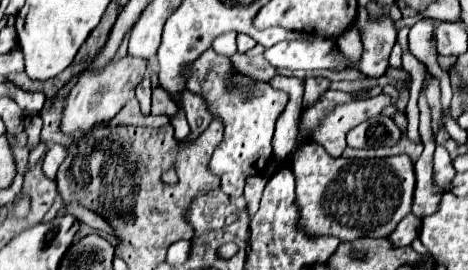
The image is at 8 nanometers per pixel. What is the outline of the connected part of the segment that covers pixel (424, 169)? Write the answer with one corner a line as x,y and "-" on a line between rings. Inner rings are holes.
428,72
425,76
422,89
418,98
418,108
420,112
420,138
424,142
424,152
420,156
420,160
414,164
414,172
416,172
416,188
414,188
414,202
412,202
412,214
418,218
426,218
430,214
434,214
438,210
438,204
442,200
444,190
440,186
434,184
434,176
432,176
432,156
434,156
434,148
436,142
432,138
432,130
430,130
430,112
426,106
426,97
424,89
432,75

